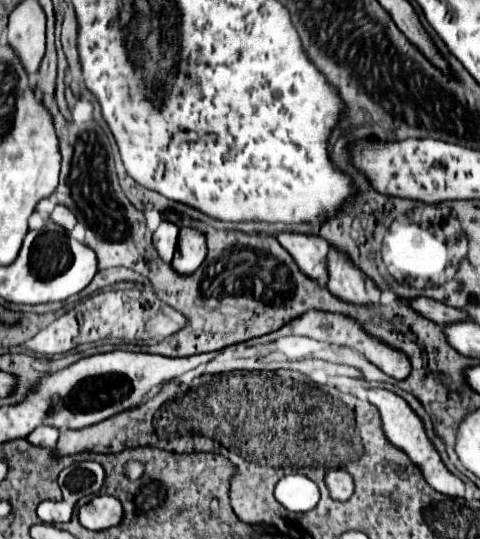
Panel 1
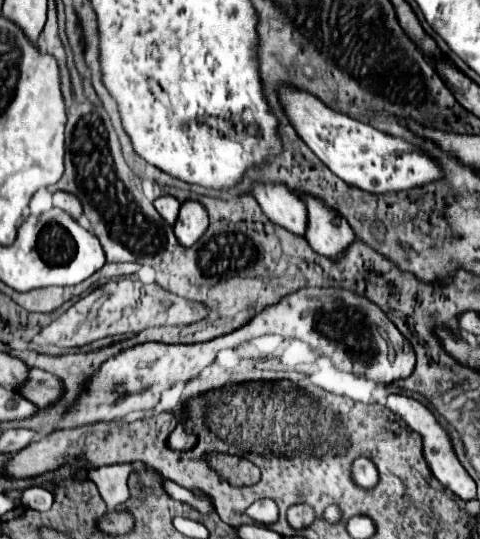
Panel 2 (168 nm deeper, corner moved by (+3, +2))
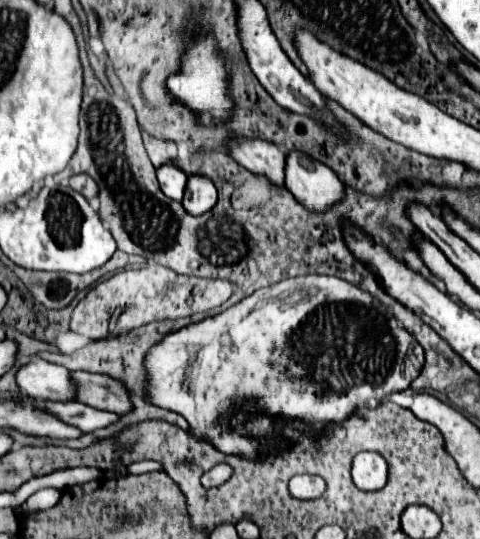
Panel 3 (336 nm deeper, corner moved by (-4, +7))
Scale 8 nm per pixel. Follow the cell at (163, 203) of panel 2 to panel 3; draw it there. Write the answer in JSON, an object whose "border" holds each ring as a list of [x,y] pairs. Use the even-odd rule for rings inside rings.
{"border":[[[170,165],[160,167],[158,169],[158,181],[160,181],[160,189],[166,197],[170,197],[174,201],[182,201],[188,177],[178,167],[174,167],[174,165],[172,167]]]}

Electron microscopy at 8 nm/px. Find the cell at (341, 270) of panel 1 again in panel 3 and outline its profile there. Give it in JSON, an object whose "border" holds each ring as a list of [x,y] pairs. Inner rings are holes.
{"border":[[[304,153],[286,155],[286,189],[310,213],[326,213],[346,197],[338,175]]]}

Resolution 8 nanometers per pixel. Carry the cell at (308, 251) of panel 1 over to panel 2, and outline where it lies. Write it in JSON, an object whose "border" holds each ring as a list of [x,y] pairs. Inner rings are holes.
{"border":[[[253,184],[253,196],[261,204],[267,218],[271,218],[275,224],[287,228],[289,232],[305,236],[307,228],[307,210],[305,204],[295,198],[293,194],[287,194],[287,188],[283,184]]]}

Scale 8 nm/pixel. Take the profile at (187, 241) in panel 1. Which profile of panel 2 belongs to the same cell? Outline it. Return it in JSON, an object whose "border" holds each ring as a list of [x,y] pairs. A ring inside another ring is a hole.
{"border":[[[191,200],[191,202],[183,202],[177,222],[175,222],[175,236],[181,242],[181,246],[191,248],[207,230],[209,218],[207,218],[207,210],[201,202]]]}

